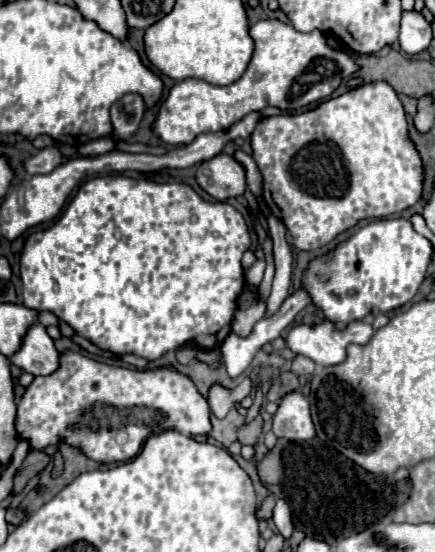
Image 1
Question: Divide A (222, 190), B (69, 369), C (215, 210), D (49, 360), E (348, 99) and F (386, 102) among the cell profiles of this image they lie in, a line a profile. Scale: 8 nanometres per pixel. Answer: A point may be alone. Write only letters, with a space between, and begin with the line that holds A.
A
B
C
D
E F

